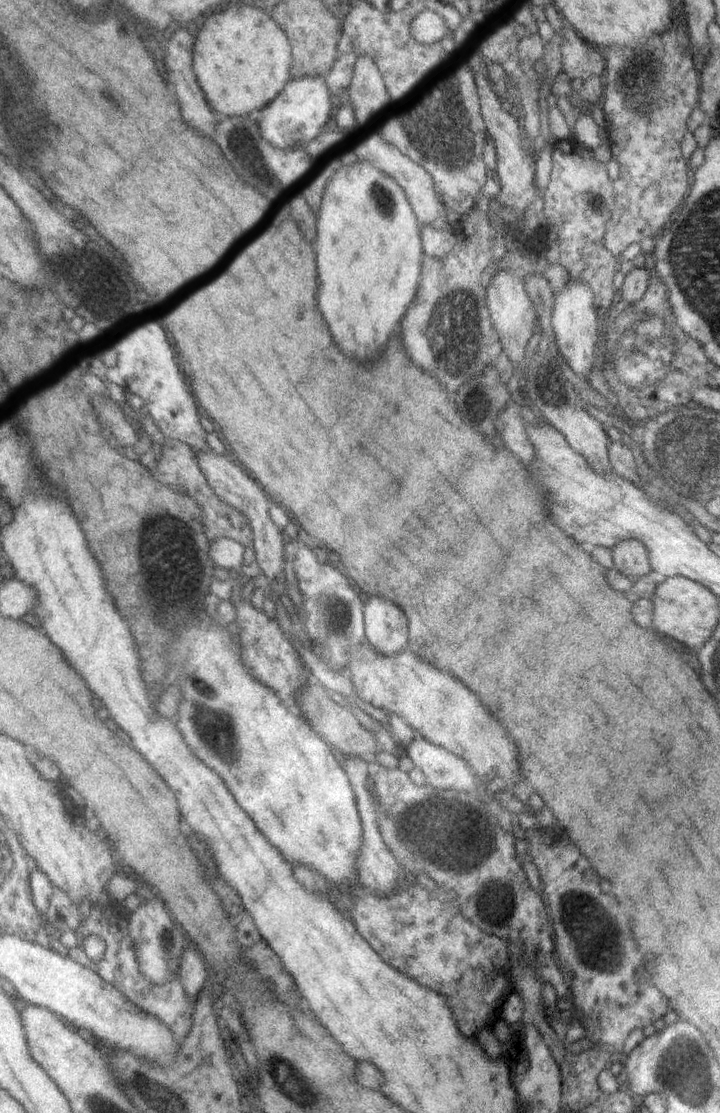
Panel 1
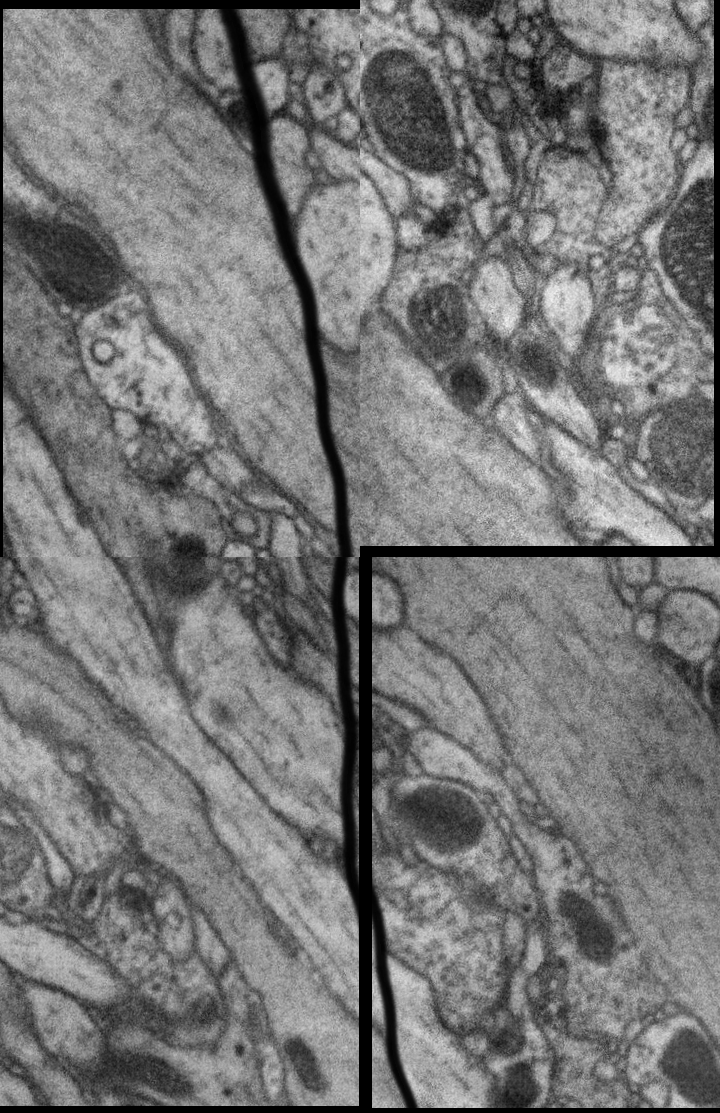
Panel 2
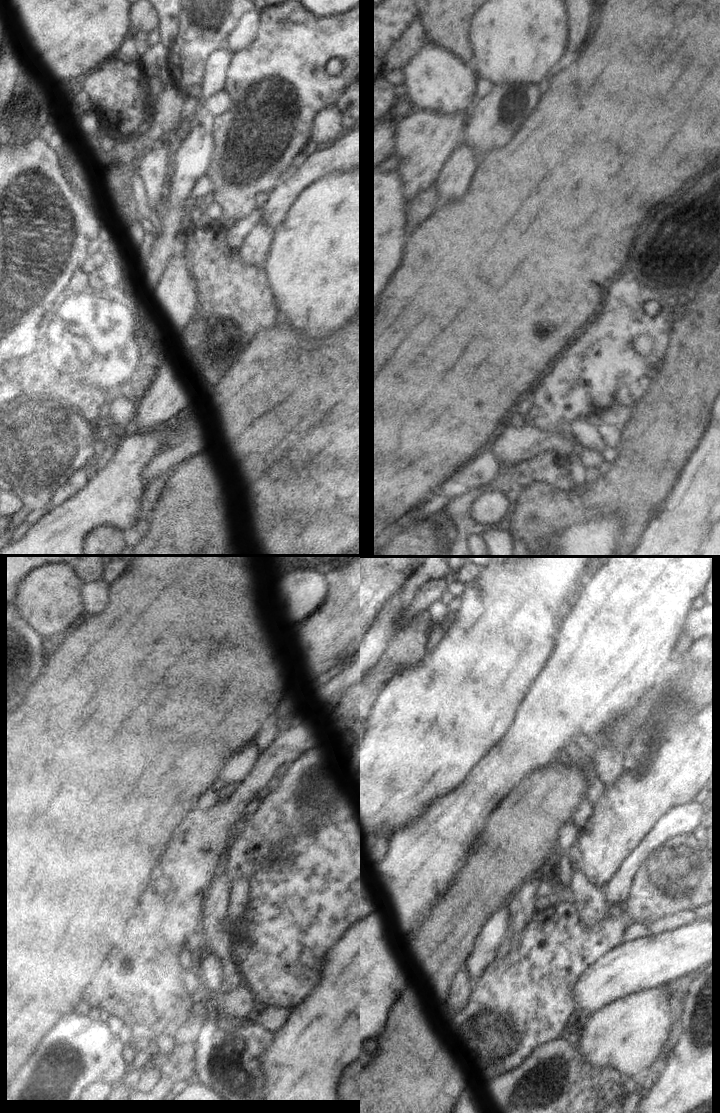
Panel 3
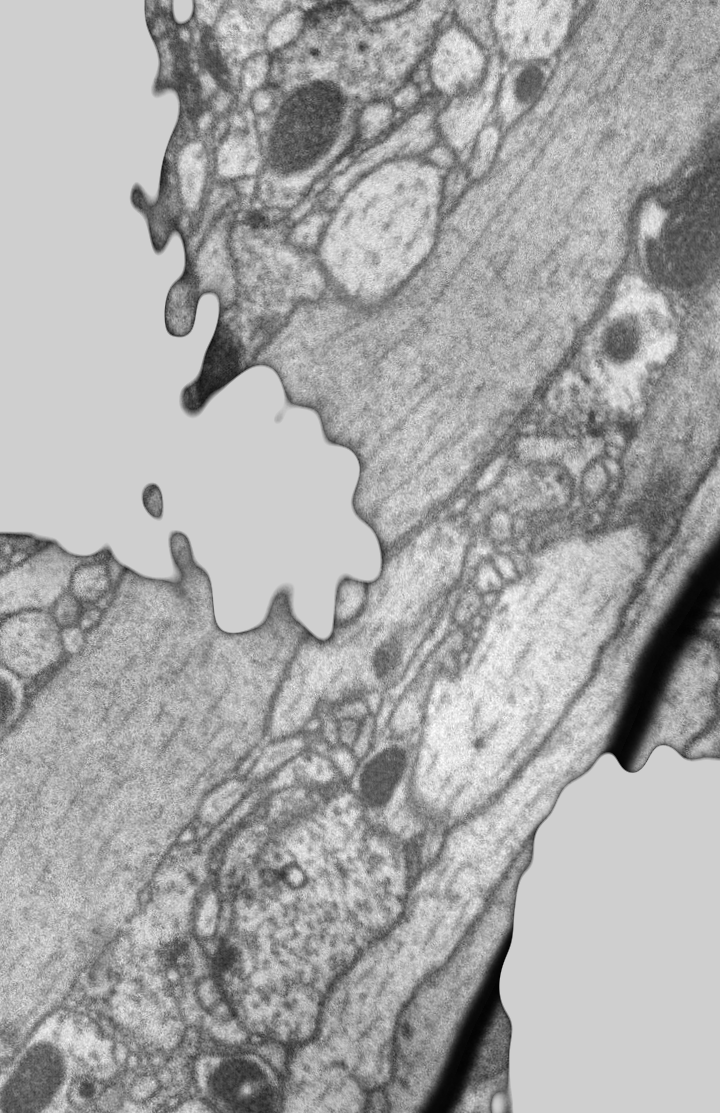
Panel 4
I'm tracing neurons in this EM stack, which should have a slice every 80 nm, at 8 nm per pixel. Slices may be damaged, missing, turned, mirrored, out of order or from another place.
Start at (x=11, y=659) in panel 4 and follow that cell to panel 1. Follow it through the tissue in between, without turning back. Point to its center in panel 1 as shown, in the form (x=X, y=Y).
(x=682, y=610)

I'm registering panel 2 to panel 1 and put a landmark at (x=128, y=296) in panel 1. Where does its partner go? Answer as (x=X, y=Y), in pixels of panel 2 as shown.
(x=118, y=281)

